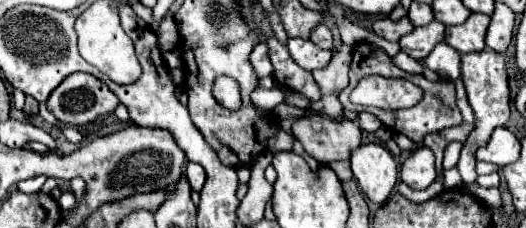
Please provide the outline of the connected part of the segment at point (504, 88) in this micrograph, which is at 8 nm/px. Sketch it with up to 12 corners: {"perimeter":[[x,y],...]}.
{"perimeter":[[462,55],[474,131],[460,152],[464,183],[476,181],[476,149],[510,117],[506,57]]}

